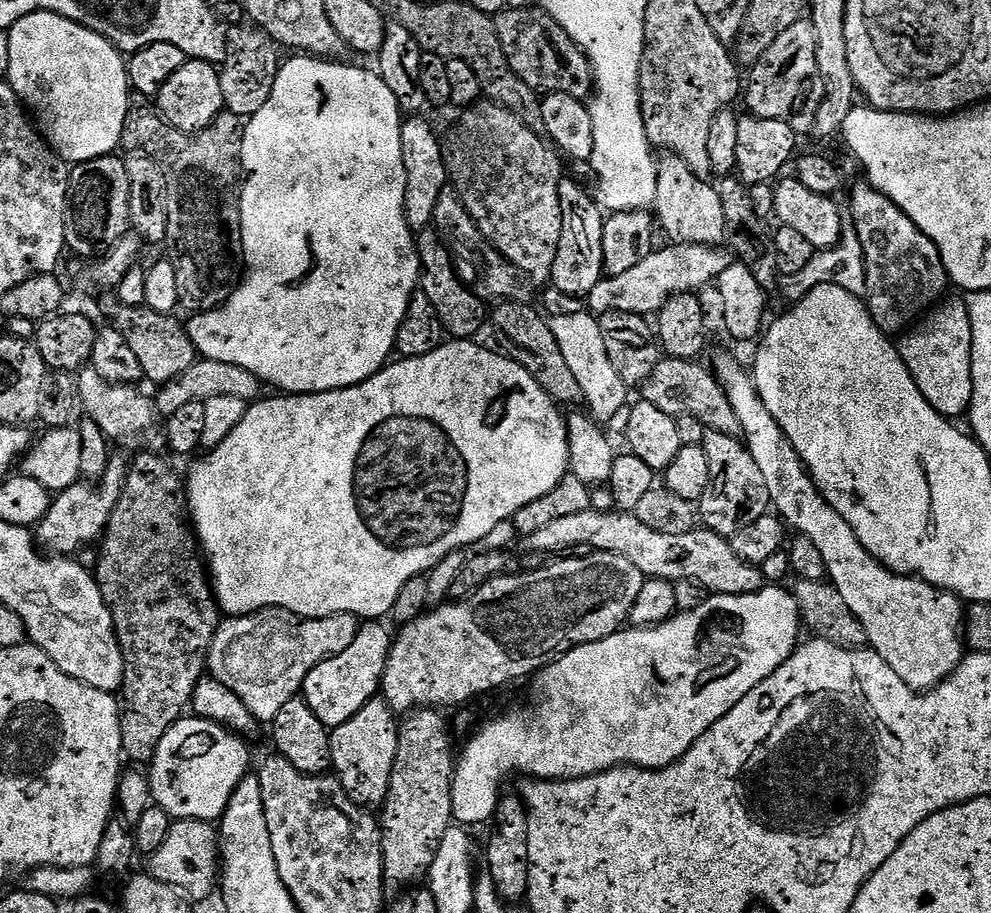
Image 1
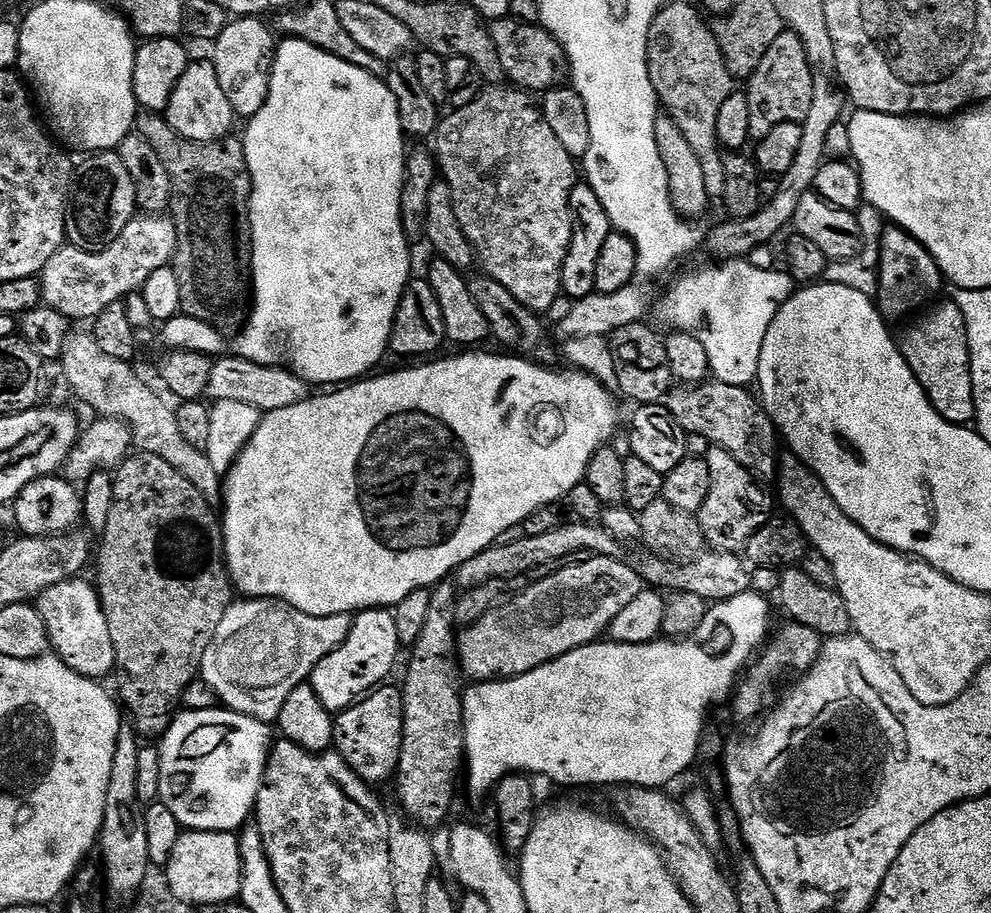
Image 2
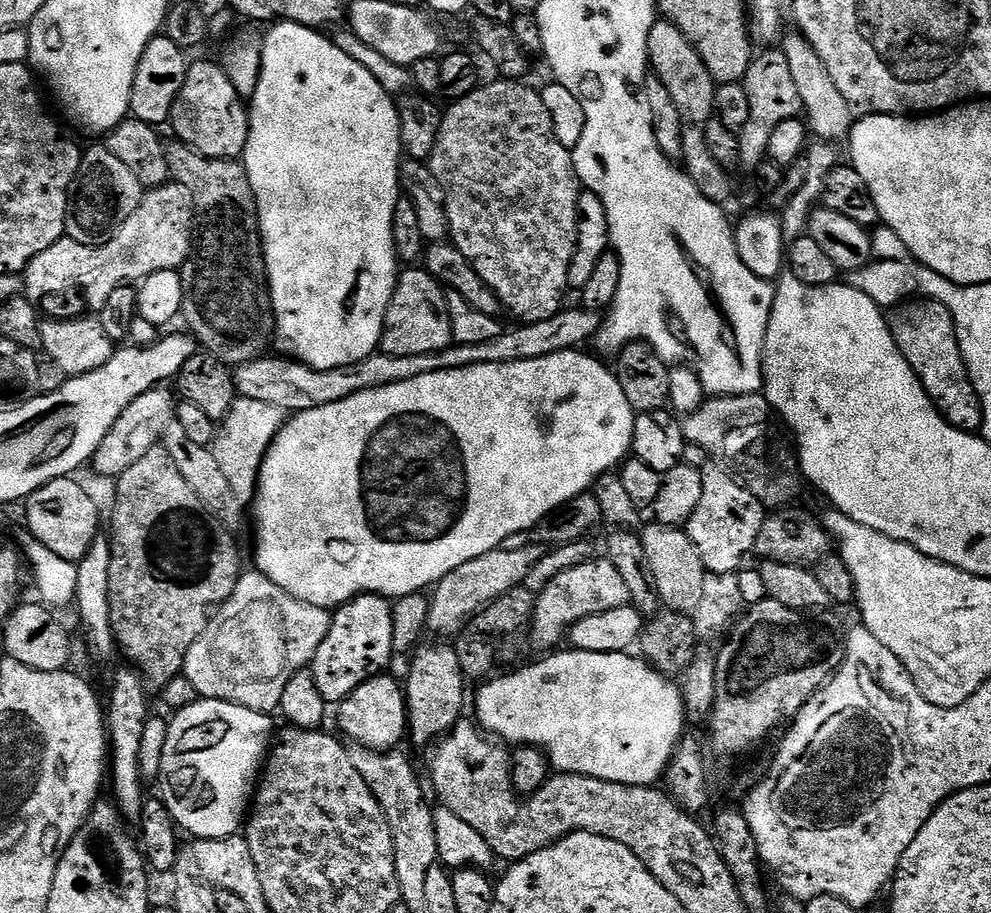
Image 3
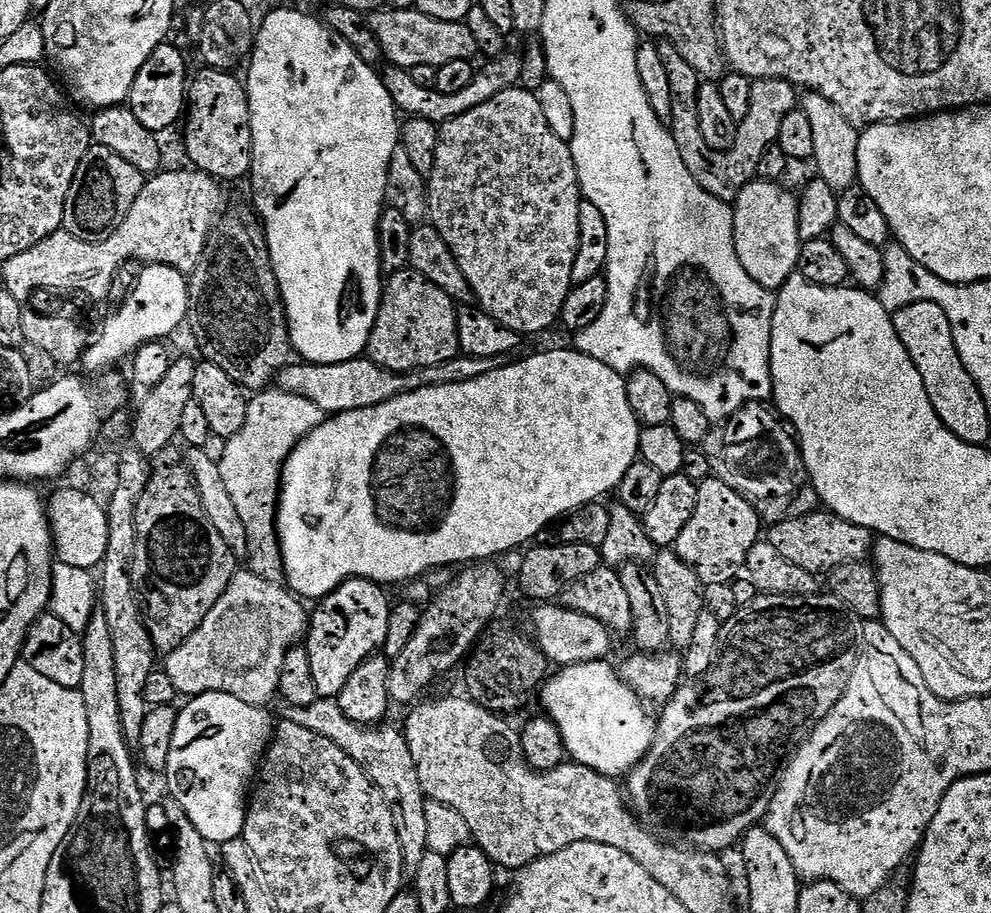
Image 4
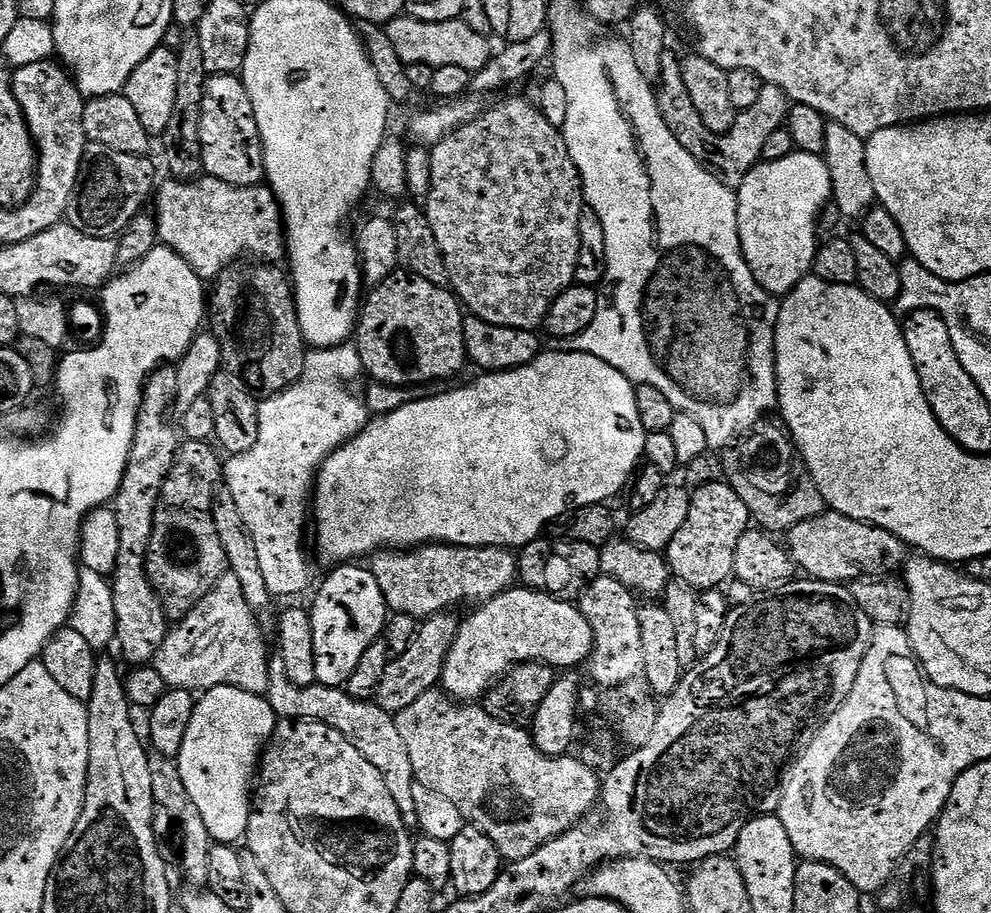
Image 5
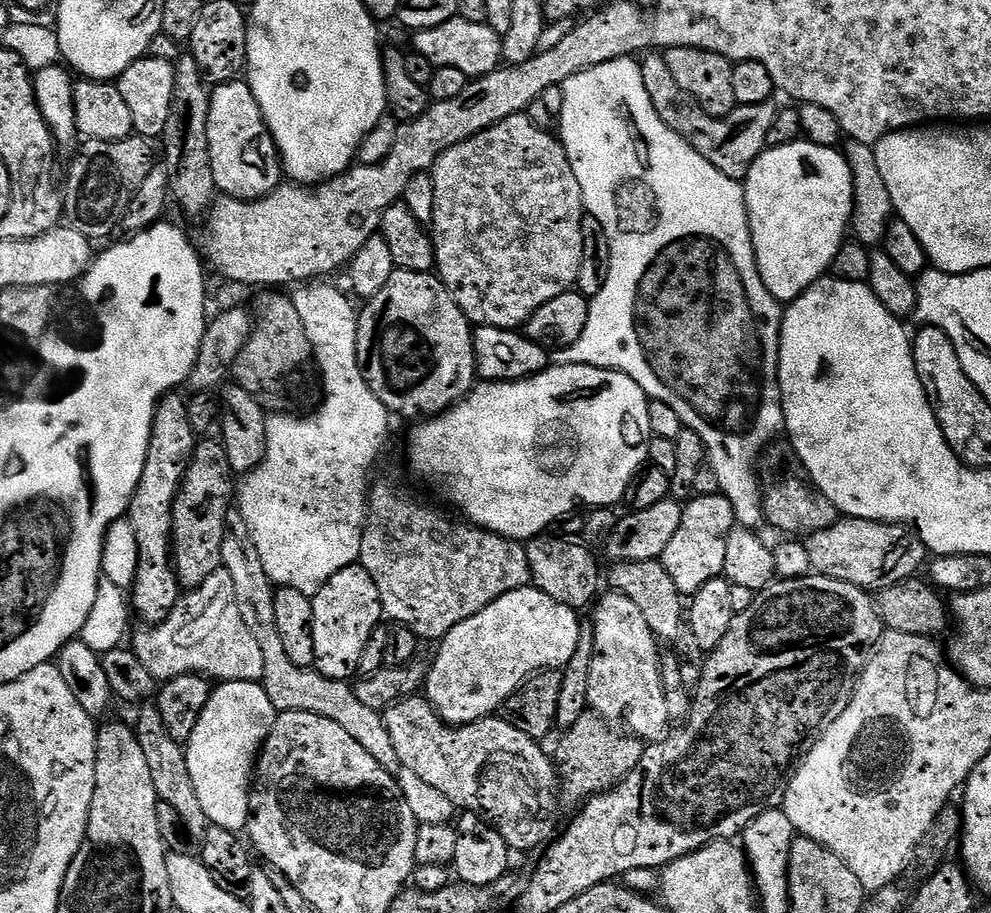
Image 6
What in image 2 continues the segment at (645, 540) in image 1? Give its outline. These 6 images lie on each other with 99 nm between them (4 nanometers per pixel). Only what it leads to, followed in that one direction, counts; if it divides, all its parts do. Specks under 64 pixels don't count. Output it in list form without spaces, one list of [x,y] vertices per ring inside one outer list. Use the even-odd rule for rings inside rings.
[[[599,523],[595,524],[571,524],[562,526],[558,530],[550,530],[550,534],[538,534],[537,536],[521,535],[520,540],[508,540],[497,542],[492,547],[474,554],[466,563],[461,564],[454,573],[454,579],[461,589],[467,590],[482,586],[487,580],[511,581],[512,576],[524,576],[543,564],[555,565],[557,562],[567,561],[584,554],[592,556],[616,556],[618,543],[606,529]],[[508,540],[508,541],[507,541]],[[505,543],[505,544],[504,544]],[[704,550],[701,556],[693,558],[689,564],[684,564],[681,568],[675,568],[671,559],[661,555],[653,555],[652,552],[641,551],[641,556],[634,560],[641,580],[645,585],[657,590],[675,590],[678,592],[689,592],[698,594],[698,597],[707,602],[719,602],[729,600],[738,594],[749,591],[750,588],[750,568],[747,563],[737,553],[717,552],[715,550]],[[577,555],[577,556],[576,556]],[[568,556],[568,557],[567,557]],[[555,560],[560,560],[556,561]]]

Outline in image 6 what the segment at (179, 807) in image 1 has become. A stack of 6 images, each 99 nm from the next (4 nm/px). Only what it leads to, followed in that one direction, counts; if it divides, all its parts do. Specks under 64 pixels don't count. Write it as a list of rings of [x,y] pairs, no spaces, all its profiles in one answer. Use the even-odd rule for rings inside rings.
[[[225,680],[213,687],[212,696],[198,718],[198,726],[194,726],[194,734],[190,734],[190,738],[186,741],[184,753],[194,794],[198,794],[198,802],[202,802],[202,810],[211,827],[230,830],[237,834],[247,829],[250,810],[248,794],[256,767],[256,758],[260,755],[260,749],[264,747],[264,739],[270,734],[277,715],[276,707],[270,702],[263,683],[255,680],[250,682]]]

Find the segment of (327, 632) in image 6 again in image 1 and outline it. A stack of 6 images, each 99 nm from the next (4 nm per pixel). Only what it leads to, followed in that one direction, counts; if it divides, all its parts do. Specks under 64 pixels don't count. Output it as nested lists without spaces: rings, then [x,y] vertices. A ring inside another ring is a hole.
[[[364,622],[361,623],[360,632],[342,650],[342,654],[323,660],[310,674],[306,674],[302,689],[302,699],[308,703],[310,710],[314,710],[314,715],[318,722],[322,722],[330,730],[342,726],[342,722],[350,722],[362,706],[366,706],[370,701],[377,699],[384,683],[384,671],[388,655],[392,649],[394,639],[393,633],[388,633],[389,625],[384,622]]]

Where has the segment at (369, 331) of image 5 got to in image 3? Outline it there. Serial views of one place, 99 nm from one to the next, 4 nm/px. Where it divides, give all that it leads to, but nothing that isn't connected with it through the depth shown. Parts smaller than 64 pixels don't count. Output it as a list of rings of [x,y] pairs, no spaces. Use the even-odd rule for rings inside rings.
[[[408,266],[397,275],[396,289],[386,310],[379,351],[391,356],[434,354],[454,343],[446,289],[423,266]]]

